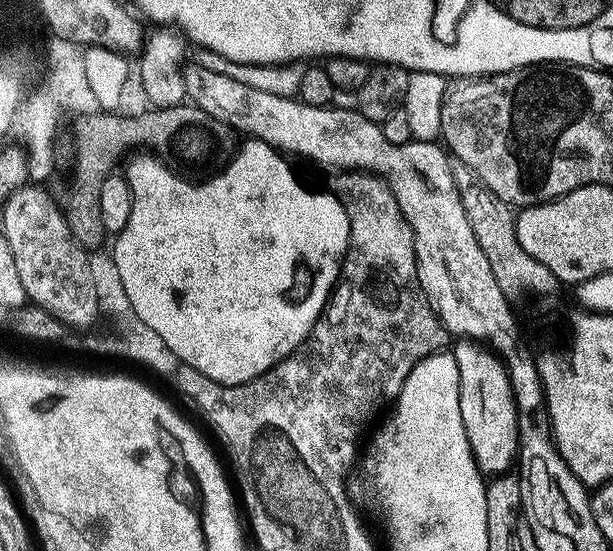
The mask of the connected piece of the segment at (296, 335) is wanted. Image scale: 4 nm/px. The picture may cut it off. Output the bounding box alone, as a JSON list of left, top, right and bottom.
[114,139,352,388]

